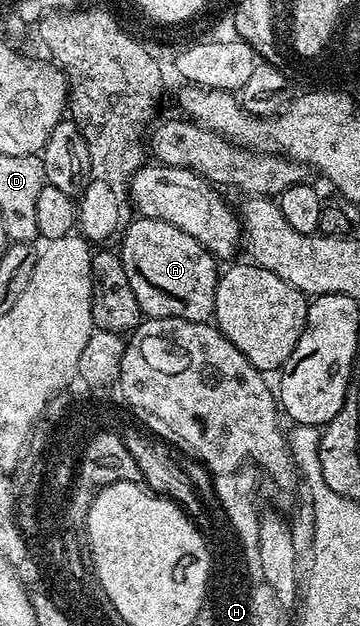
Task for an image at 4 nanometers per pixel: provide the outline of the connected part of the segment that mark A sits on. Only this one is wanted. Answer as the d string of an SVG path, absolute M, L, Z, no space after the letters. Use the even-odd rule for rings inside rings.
M137 217L125 228L120 239L119 254L123 269L127 269L127 281L131 281L131 289L135 293L135 301L139 301L142 316L151 319L186 319L196 323L213 319L219 263L208 249L195 241L195 237L183 233L183 229L175 225L167 225L167 221Z

